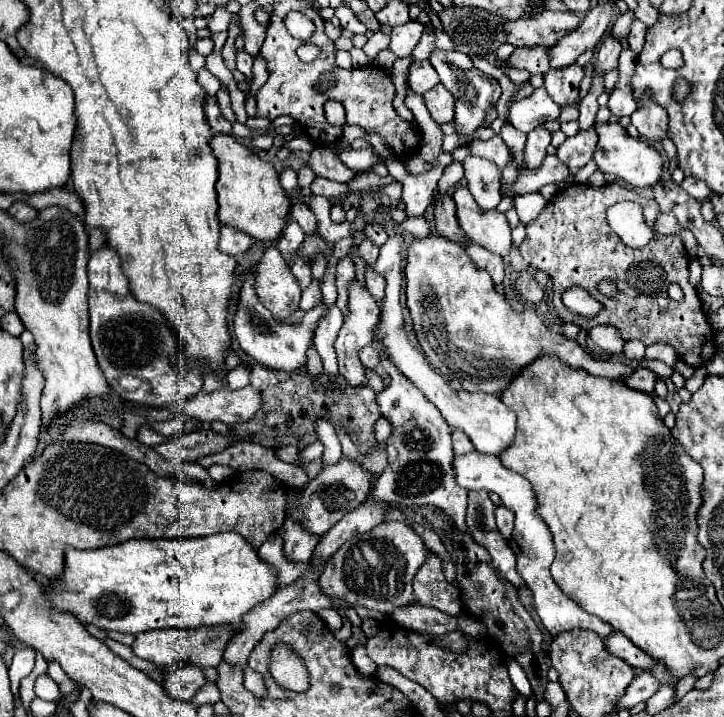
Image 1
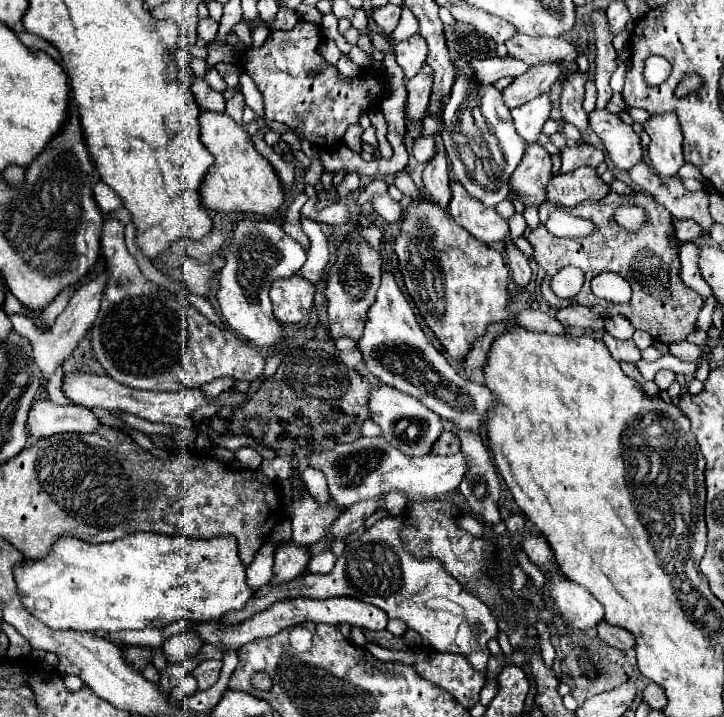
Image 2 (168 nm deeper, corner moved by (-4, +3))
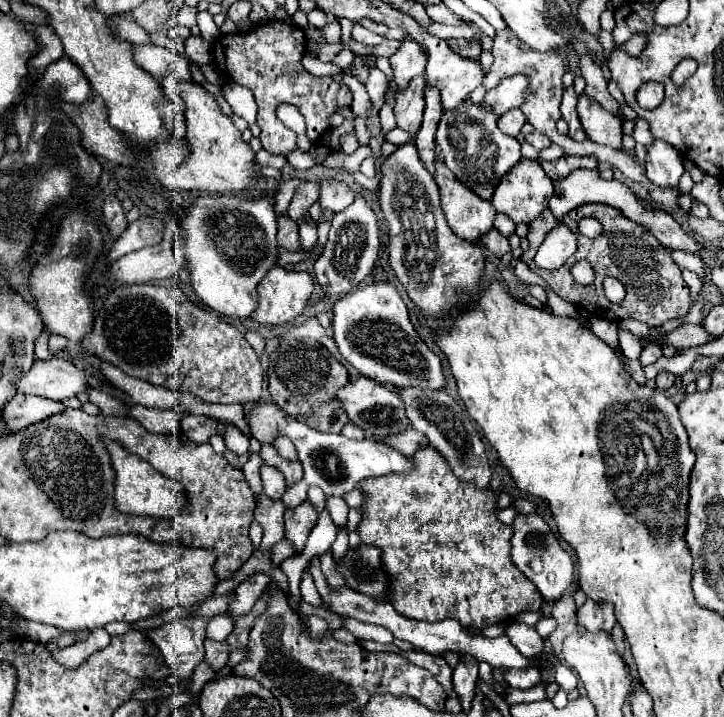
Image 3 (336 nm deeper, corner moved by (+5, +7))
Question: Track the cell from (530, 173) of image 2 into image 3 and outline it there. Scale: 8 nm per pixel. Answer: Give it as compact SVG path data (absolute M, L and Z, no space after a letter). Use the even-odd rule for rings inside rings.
M522 159L518 165L514 165L504 175L502 183L496 187L492 205L496 207L498 213L508 215L514 223L530 223L548 207L548 199L552 193L554 193L552 179L546 175L546 171L540 167L540 163L534 159Z

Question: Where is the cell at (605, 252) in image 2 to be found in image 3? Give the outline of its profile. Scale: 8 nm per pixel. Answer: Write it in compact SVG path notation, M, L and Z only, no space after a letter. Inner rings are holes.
M586 203L582 207L576 207L568 215L564 215L562 221L558 221L552 215L552 211L544 209L540 213L540 217L536 217L528 227L530 227L528 229L530 247L528 247L528 251L520 259L536 275L540 275L558 297L562 297L568 303L580 305L592 317L602 317L602 319L610 319L610 321L614 321L614 319L628 319L630 317L630 319L636 319L640 323L646 323L648 327L662 327L668 319L684 317L688 313L688 309L692 305L690 289L684 283L684 279L680 275L680 267L674 263L674 259L670 255L670 249L662 247L658 243L658 239L642 223L636 223L636 221L628 219L616 207L610 207L610 205L604 205L604 203ZM582 217L596 217L602 223L602 227L604 227L602 237L594 241L594 239L588 239L588 237L582 237L580 233L576 233L578 235L578 251L558 271L548 271L548 269L536 267L534 255L536 255L538 247L542 245L542 241L546 239L546 235L558 223L564 223L566 227L570 227L572 231L576 231L576 221L582 219ZM578 261L588 261L592 265L592 269L596 273L596 279L594 279L592 285L580 285L580 283L574 281L574 277L570 273L570 267L574 263L578 263ZM606 275L616 277L626 287L626 299L620 305L608 303L606 297L604 297L602 279Z

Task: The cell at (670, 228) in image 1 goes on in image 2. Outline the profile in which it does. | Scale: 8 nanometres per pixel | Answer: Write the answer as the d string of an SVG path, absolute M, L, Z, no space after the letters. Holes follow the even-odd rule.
M673 221L673 225L675 225L675 235L677 235L677 239L681 241L681 243L685 243L685 241L695 241L695 239L699 239L703 233L701 233L701 227L699 227L699 223L695 223L695 221Z

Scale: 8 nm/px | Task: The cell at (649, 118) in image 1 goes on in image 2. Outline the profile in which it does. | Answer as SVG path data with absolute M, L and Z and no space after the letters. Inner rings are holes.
M655 115L645 125L651 143L647 147L653 169L659 177L675 177L685 165L681 151L681 127L675 115Z

